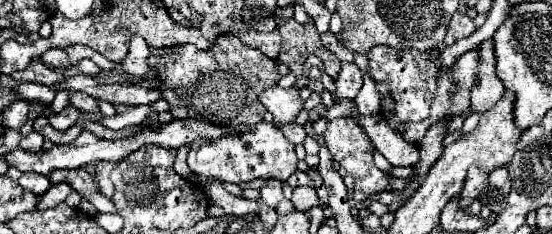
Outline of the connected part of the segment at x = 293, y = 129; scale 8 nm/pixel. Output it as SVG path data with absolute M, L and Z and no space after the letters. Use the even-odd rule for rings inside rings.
M296 122L284 124L284 126L282 126L282 134L284 134L292 144L302 144L304 138L308 136L306 130L304 130L304 126L300 126L300 124L296 124Z

